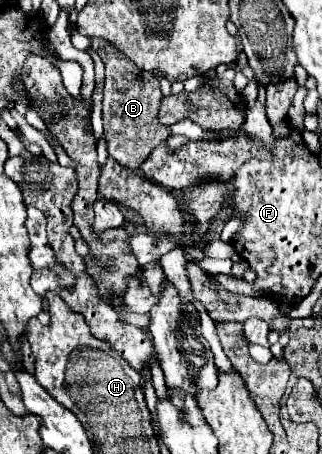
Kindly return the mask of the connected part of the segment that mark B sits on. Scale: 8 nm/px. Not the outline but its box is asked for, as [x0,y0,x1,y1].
[91,38,171,170]

